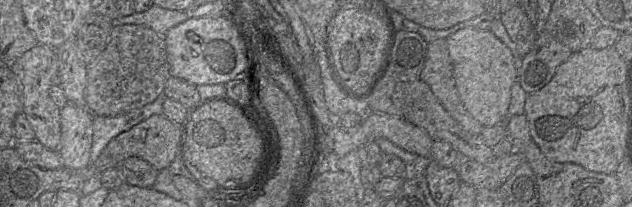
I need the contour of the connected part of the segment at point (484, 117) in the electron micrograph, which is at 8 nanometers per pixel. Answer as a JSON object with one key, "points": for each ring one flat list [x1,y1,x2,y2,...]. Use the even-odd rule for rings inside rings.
{"points":[[462,28,446,38,454,66,455,85,466,110,483,127,505,123,511,88,516,81,516,68,510,49,490,30]]}

